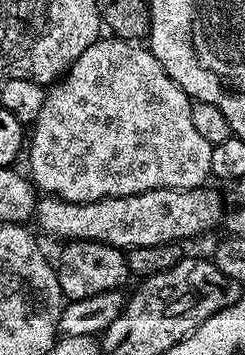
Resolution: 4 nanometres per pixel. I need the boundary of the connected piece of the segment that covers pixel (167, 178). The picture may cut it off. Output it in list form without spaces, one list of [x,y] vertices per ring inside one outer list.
[[[99,38],[93,44],[90,44],[88,50],[84,50],[84,54],[80,54],[80,58],[76,58],[76,62],[70,67],[69,72],[47,91],[44,106],[32,125],[34,133],[31,131],[28,136],[28,156],[30,152],[31,172],[29,172],[29,175],[32,177],[33,183],[45,195],[56,196],[60,200],[67,200],[73,204],[107,200],[113,196],[131,196],[157,188],[203,187],[211,179],[212,146],[196,130],[195,123],[192,122],[193,103],[190,97],[176,82],[172,82],[172,78],[168,78],[164,66],[160,66],[160,62],[156,62],[156,58],[150,52],[149,47],[139,46],[137,43],[128,40],[109,39]]]

